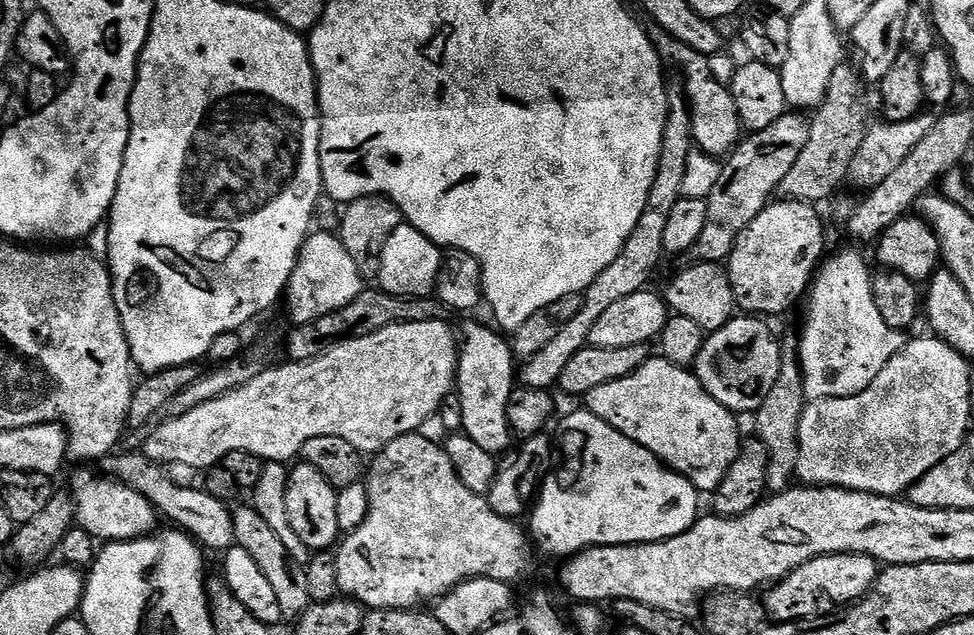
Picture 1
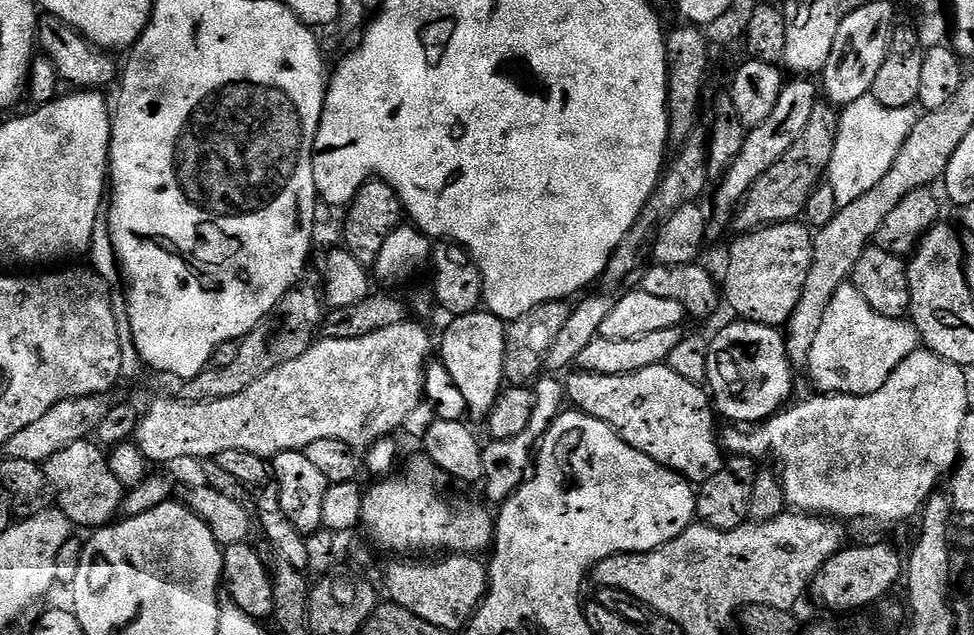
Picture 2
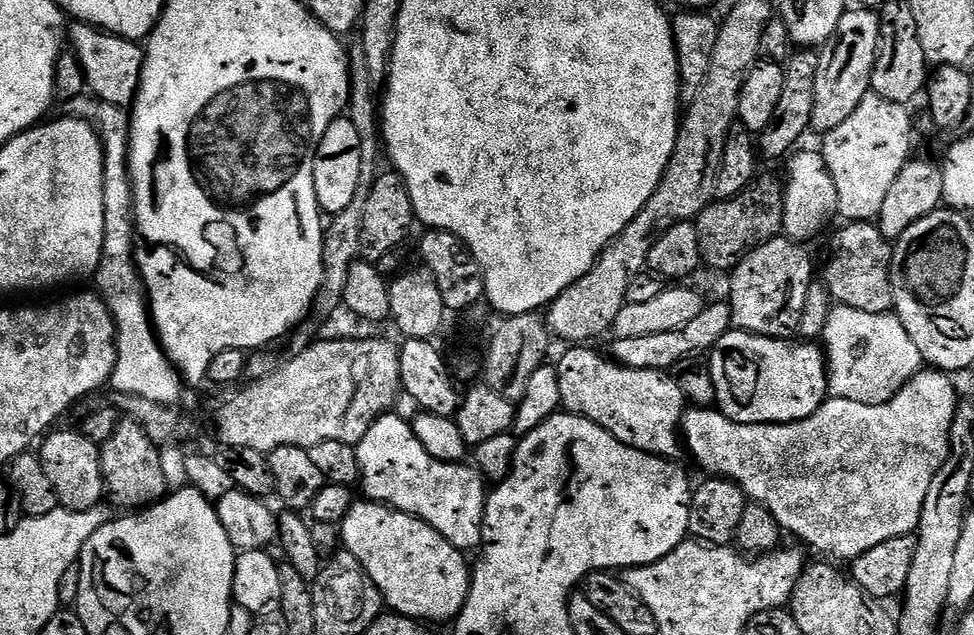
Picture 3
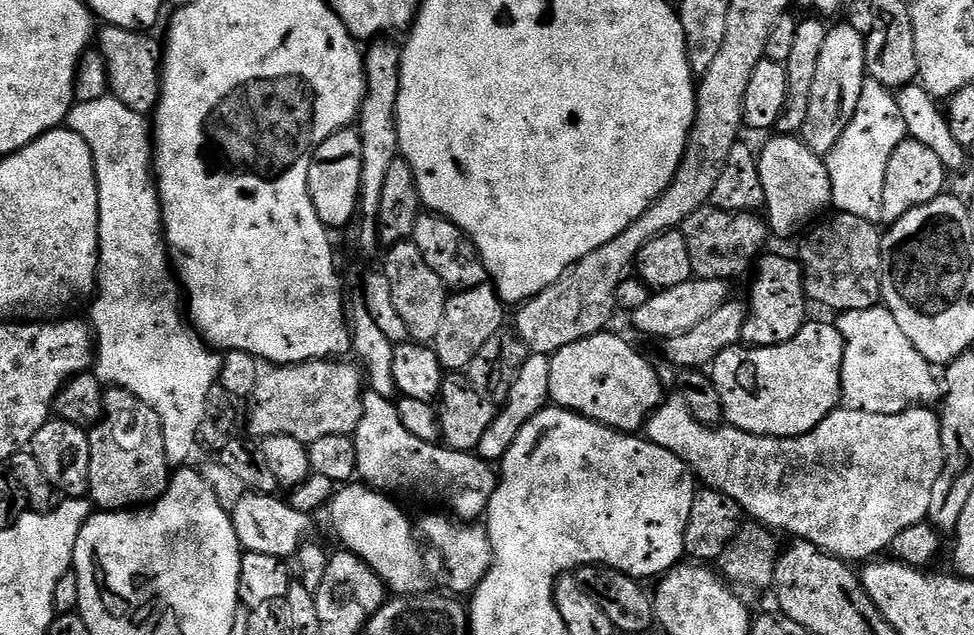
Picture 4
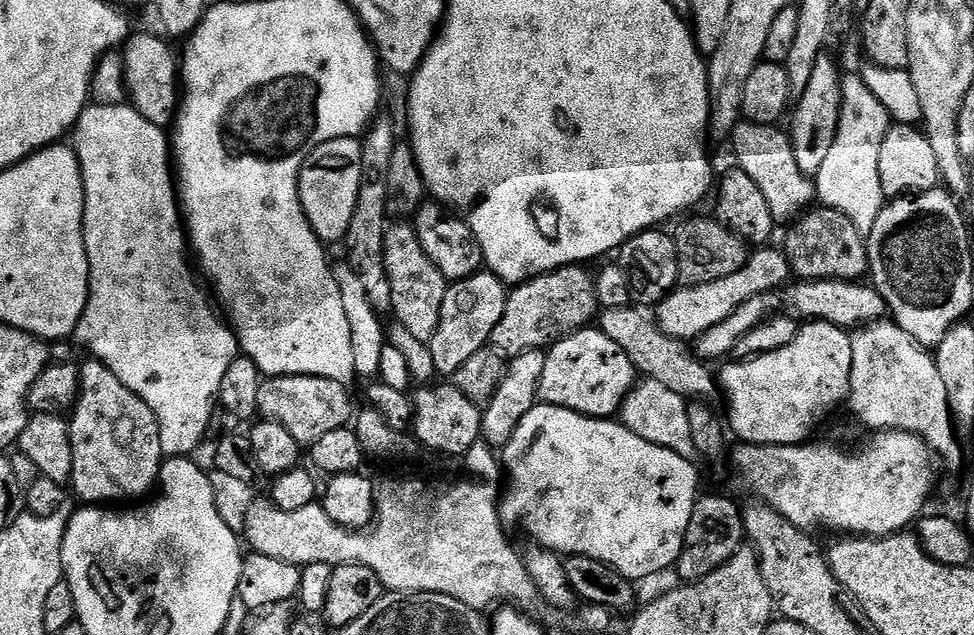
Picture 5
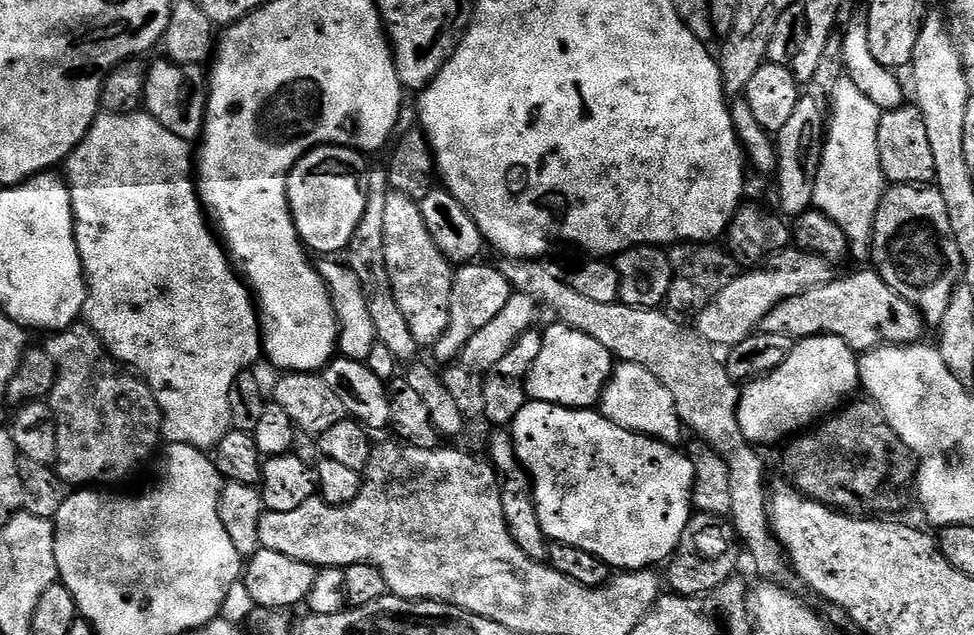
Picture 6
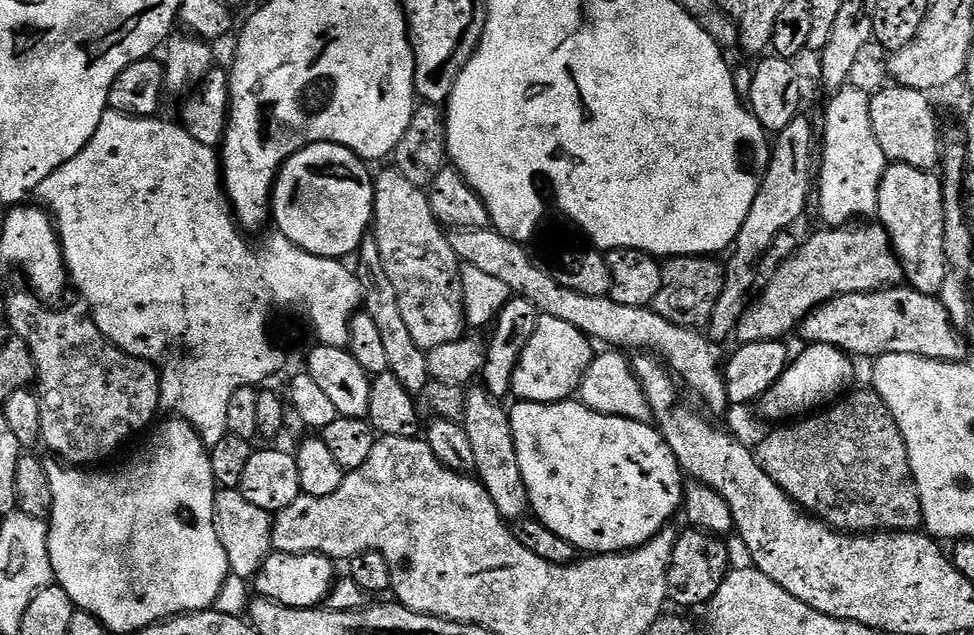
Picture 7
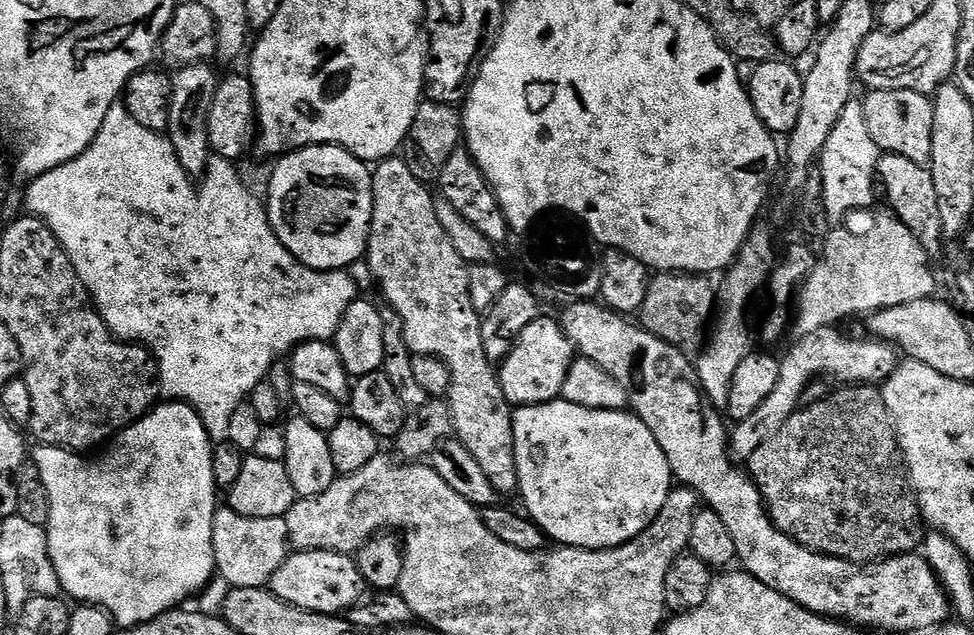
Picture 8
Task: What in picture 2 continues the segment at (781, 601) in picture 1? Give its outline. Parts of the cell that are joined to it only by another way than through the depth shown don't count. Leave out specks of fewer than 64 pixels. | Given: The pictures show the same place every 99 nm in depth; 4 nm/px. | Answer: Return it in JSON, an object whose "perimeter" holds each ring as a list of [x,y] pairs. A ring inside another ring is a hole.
{"perimeter":[[[864,544],[861,548],[845,546],[820,567],[811,582],[810,596],[832,612],[852,612],[855,608],[879,605],[899,580],[901,583],[902,556],[890,545]]]}

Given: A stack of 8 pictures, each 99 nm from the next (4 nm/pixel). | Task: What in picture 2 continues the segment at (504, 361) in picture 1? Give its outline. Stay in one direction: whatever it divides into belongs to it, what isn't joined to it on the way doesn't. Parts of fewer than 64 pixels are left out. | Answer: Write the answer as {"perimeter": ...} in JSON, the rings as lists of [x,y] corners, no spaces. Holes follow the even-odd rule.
{"perimeter":[[[477,310],[470,314],[453,316],[447,321],[448,329],[444,337],[438,340],[438,356],[446,370],[458,386],[466,400],[469,417],[487,421],[488,415],[494,410],[496,400],[505,387],[504,351],[506,350],[506,334],[508,329],[505,321],[487,310]]]}

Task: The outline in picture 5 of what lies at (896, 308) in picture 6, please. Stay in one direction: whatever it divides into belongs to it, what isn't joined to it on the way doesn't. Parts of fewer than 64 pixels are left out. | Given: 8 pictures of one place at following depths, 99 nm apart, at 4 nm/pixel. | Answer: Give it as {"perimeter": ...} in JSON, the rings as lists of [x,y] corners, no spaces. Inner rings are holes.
{"perimeter":[[[800,280],[792,282],[783,289],[782,295],[779,291],[768,292],[765,296],[750,298],[750,302],[744,302],[730,318],[718,322],[718,326],[710,326],[706,334],[702,334],[694,342],[694,351],[698,359],[705,362],[712,360],[723,361],[731,357],[736,351],[738,342],[750,334],[758,325],[769,319],[770,314],[776,314],[783,309],[787,315],[800,322],[811,322],[814,320],[825,320],[845,330],[855,330],[869,322],[880,322],[885,319],[886,309],[882,294],[873,288],[871,283],[857,282],[854,280]]]}

